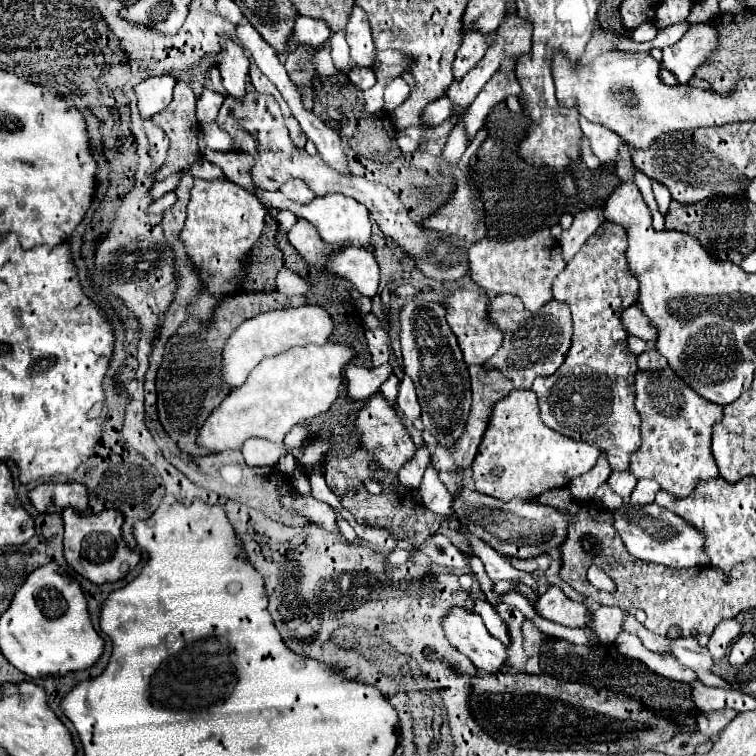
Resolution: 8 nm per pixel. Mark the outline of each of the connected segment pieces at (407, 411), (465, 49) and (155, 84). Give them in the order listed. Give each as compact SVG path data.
M403 377L403 381L399 383L397 405L399 405L401 413L403 413L407 419L411 419L411 421L421 415L419 401L417 401L417 393L415 393L415 385L413 385L411 377Z
M471 31L463 35L463 43L455 55L453 61L453 75L457 81L463 79L463 75L467 75L483 57L487 51L487 37L481 37L479 33Z
M153 75L143 79L133 91L139 99L139 111L145 119L157 115L173 99L173 87L177 83L175 75Z

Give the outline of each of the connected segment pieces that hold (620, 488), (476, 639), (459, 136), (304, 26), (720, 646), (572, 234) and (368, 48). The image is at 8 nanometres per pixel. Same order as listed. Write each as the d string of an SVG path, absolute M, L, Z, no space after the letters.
M629 469L625 471L619 471L619 473L611 473L609 481L607 481L615 493L619 493L623 499L629 499L633 487L637 485L637 479L629 473Z
M451 609L443 627L451 645L465 653L481 673L497 673L507 663L503 643L487 631L477 613Z
M457 125L457 127L451 131L451 135L449 135L449 139L447 139L447 145L445 145L443 151L441 151L441 161L443 161L443 163L459 163L461 155L463 155L465 149L469 147L469 145L467 145L469 139L467 139L467 133L465 133L463 129L465 129L463 125Z
M297 17L295 23L295 35L291 37L291 49L295 45L323 45L323 41L327 41L333 35L331 27L327 21L323 19L315 19L315 17Z
M737 619L721 621L715 627L715 631L711 633L711 639L709 639L709 645L707 645L713 659L719 659L721 655L725 655L725 647L729 647L739 635L741 635L741 625L739 625Z
M589 207L585 211L579 211L573 219L573 225L569 229L565 229L559 237L561 249L563 249L563 257L565 261L569 261L579 247L597 231L597 227L605 221L603 217L603 209L601 207Z
M355 5L353 9L351 21L347 23L345 33L347 33L347 43L351 47L351 59L355 61L355 65L373 69L377 63L377 49L373 43L367 15L363 13L363 9L359 9L359 5Z

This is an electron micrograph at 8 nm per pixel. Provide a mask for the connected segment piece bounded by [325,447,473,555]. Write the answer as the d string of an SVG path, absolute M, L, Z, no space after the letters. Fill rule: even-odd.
M361 447L351 453L349 457L345 459L331 459L327 465L325 465L325 479L327 479L327 485L329 489L339 497L339 501L343 503L345 509L349 509L355 519L359 523L369 523L369 525L379 525L379 527L387 527L399 541L415 547L419 543L423 543L425 539L429 539L431 535L435 533L441 533L445 537L449 537L453 541L455 547L459 547L463 553L467 555L473 555L473 549L471 549L471 543L469 539L459 531L461 523L455 519L455 517L441 517L429 509L425 509L423 505L417 503L417 497L415 497L415 491L403 487L399 483L399 477L397 473L391 473L391 471L383 471L381 467L377 471L371 471L371 459L373 455L371 453L365 453ZM365 479L377 479L381 485L383 485L383 491L379 495L371 495L367 489L365 489Z

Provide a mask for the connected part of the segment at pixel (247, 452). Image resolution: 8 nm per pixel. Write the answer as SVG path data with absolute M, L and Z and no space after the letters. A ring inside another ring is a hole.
M249 439L243 443L241 453L247 465L267 465L279 463L279 459L287 453L285 443L271 443L267 439Z

